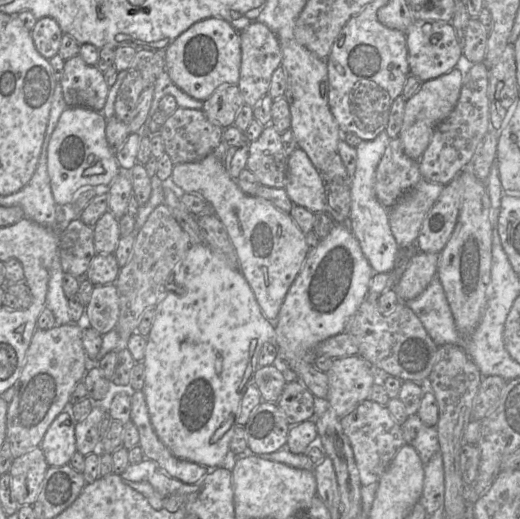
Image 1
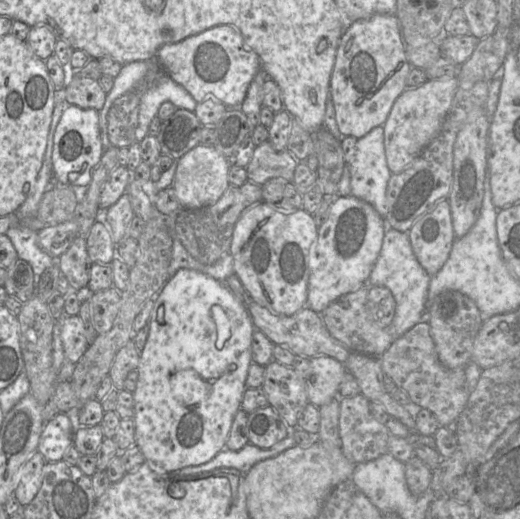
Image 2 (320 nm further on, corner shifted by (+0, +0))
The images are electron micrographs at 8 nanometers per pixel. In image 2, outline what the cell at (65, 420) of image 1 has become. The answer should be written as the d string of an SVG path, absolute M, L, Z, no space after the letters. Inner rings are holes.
M59 413L44 425L38 451L46 462L62 461L67 450L74 446L77 424L72 415Z

